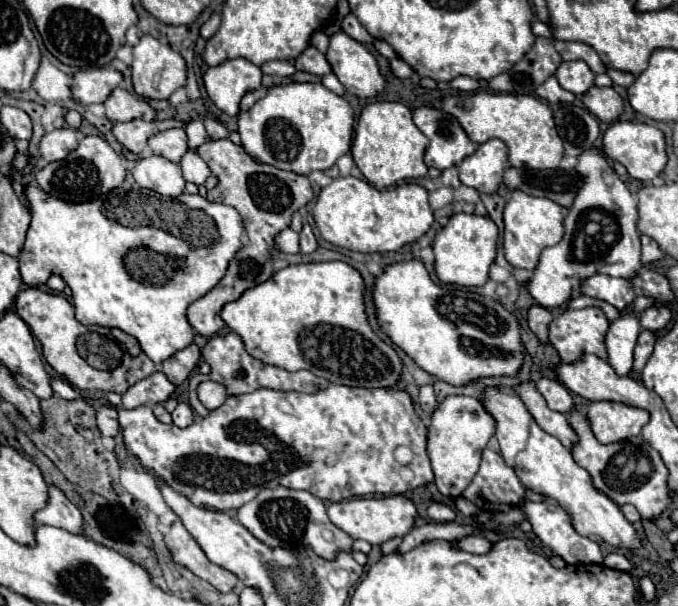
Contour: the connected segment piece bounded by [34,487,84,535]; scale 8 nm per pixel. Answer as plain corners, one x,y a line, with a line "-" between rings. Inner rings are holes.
50,487
48,493
50,493
48,505
34,515
36,525
52,525
66,529
68,533
80,535
84,527
82,527
82,513
78,511
78,507
74,507
58,487

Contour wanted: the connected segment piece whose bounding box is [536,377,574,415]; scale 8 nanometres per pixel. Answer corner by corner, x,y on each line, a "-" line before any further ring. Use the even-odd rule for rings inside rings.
544,377
544,379
536,381
536,389
538,389
540,395
546,399
546,403
548,403
548,407
550,407
552,411
558,411
558,413
564,413
564,415
570,413
574,401
572,401
568,389
566,389
560,381
556,381
556,379
546,379
546,377

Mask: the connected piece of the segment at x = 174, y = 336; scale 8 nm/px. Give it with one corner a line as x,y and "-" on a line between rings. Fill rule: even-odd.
28,185
24,193
32,207
32,223
18,257
26,285
44,285
52,273
58,273
72,289
76,319
82,325
122,329
138,339
142,353
154,363
166,361
194,341
196,331
186,319
186,309
218,285
230,259
242,247
244,225
236,209
222,203
208,203
204,197
188,193
170,199
156,193
140,195
138,191
128,191
126,197
124,193
106,195
104,201
96,199
80,205
54,199
38,185

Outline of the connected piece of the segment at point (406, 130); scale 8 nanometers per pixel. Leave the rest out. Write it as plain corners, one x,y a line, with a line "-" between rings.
372,103
364,107
352,143
352,157
366,177
370,185
376,189
384,189
396,185
400,181
418,179
428,175
428,167
424,163
424,151
428,147
426,135
414,125
412,111
402,103

